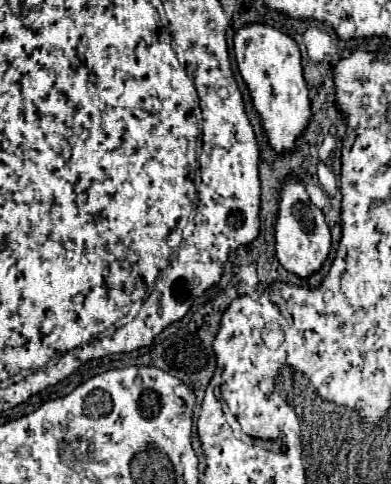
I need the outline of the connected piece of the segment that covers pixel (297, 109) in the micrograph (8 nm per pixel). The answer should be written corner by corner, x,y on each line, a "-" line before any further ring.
267,24
241,26
233,38
239,72
251,92
255,110
261,114
269,144
277,150
293,150
295,138
305,130
311,118
307,86
303,80
301,54
297,42
285,32

